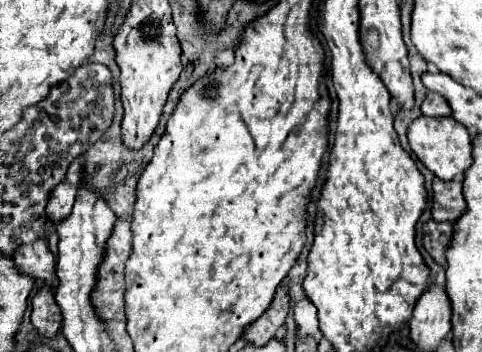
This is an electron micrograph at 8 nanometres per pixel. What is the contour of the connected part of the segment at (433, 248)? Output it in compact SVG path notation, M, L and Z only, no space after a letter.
M430 219L430 221L424 223L422 231L424 231L424 235L422 235L422 245L424 245L424 249L432 255L432 259L434 259L436 263L440 263L442 267L446 267L444 253L446 253L446 245L450 243L454 225L452 225L450 221L438 223L438 221Z

